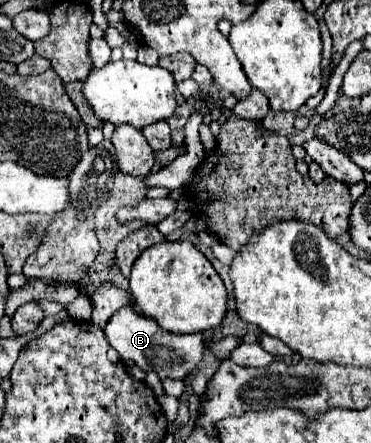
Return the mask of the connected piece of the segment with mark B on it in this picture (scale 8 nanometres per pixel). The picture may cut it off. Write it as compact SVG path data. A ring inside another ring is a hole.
M131 306L119 309L107 321L105 335L109 337L109 343L117 349L123 361L137 363L143 371L155 371L159 377L171 377L171 379L185 379L191 371L199 369L203 365L205 355L205 337L201 333L191 335L175 335L169 331L163 331L155 319L135 313Z

